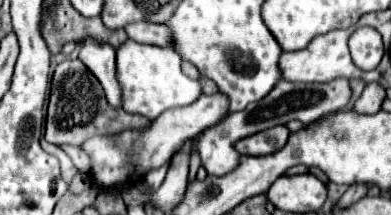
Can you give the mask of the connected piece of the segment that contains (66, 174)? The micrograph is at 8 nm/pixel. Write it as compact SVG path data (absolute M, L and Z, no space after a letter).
M46 142L44 148L46 148L52 156L56 156L56 158L60 160L60 166L62 166L62 180L70 184L70 180L78 174L78 170L76 170L76 166L72 164L72 160L70 160L58 146L54 146L54 144L48 144L48 142Z

